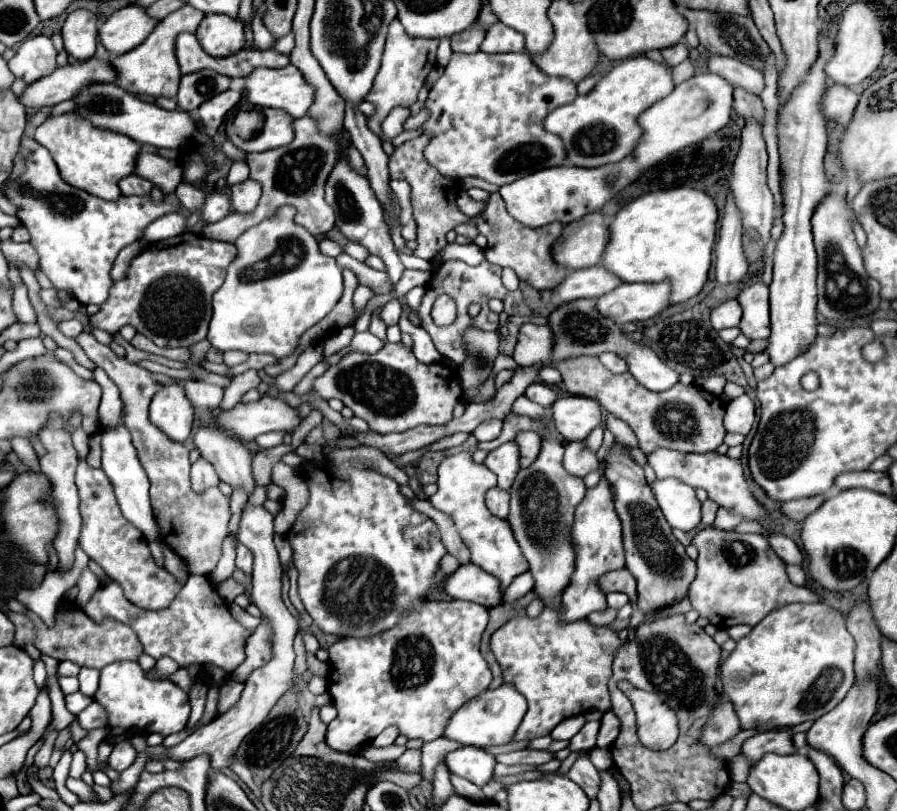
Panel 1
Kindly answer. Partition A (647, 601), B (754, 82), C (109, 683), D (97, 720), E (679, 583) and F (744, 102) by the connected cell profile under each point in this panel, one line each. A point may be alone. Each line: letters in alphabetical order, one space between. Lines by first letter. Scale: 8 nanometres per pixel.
A E
B
C
D
F

